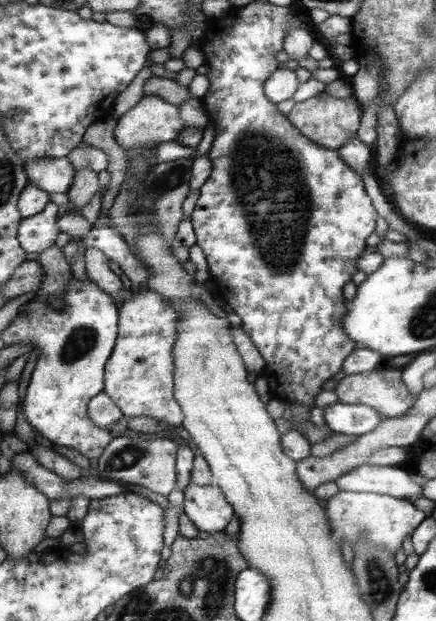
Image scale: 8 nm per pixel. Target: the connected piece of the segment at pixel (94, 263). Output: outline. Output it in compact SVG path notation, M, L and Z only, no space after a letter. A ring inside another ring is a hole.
M100 249L85 250L85 272L87 277L91 277L91 282L98 283L103 291L115 297L123 291L123 280L113 274L109 268L109 258Z

